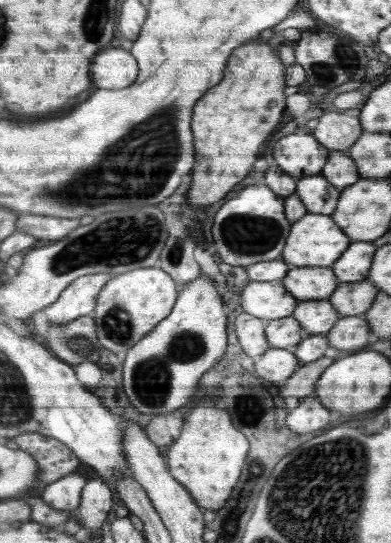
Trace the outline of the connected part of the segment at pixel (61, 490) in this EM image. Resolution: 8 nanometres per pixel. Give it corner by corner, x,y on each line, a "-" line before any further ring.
80,470
72,472
72,475
67,475
64,479
48,485
41,499
54,510
74,513
79,507
86,482
88,482
88,476
84,476

